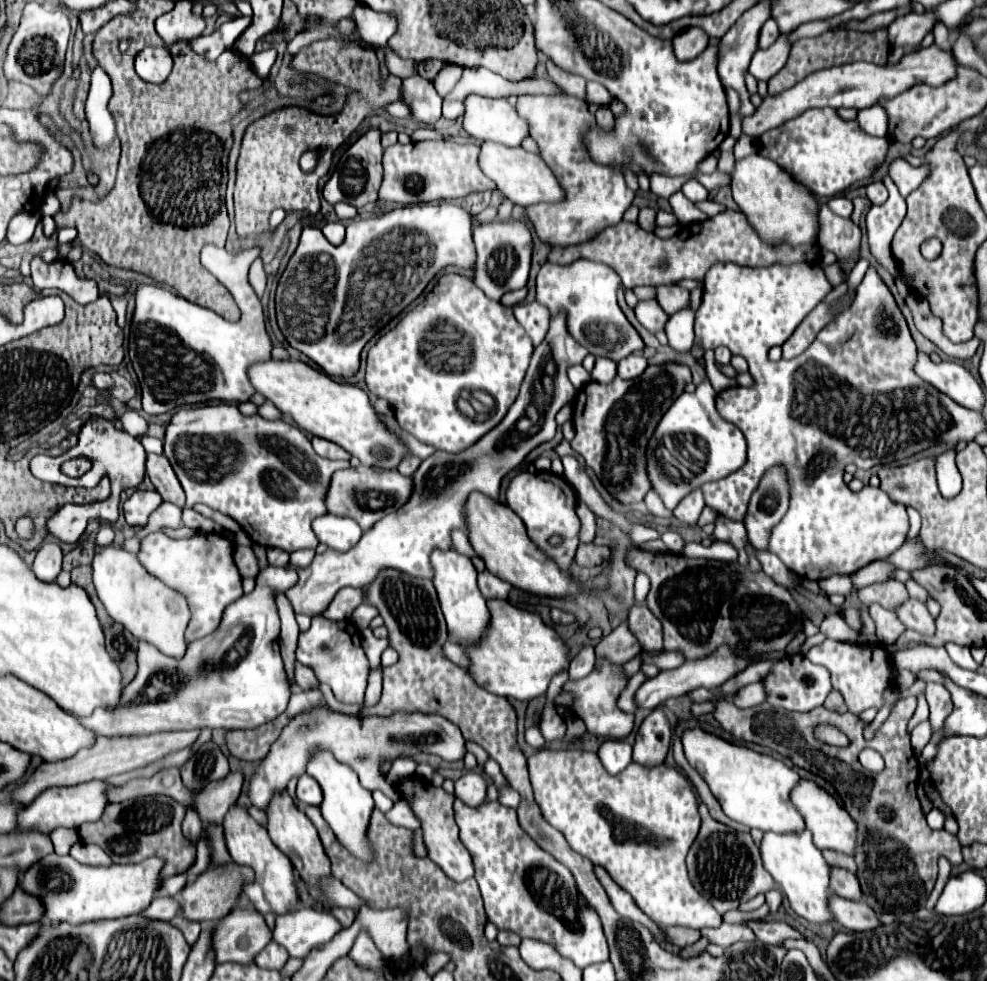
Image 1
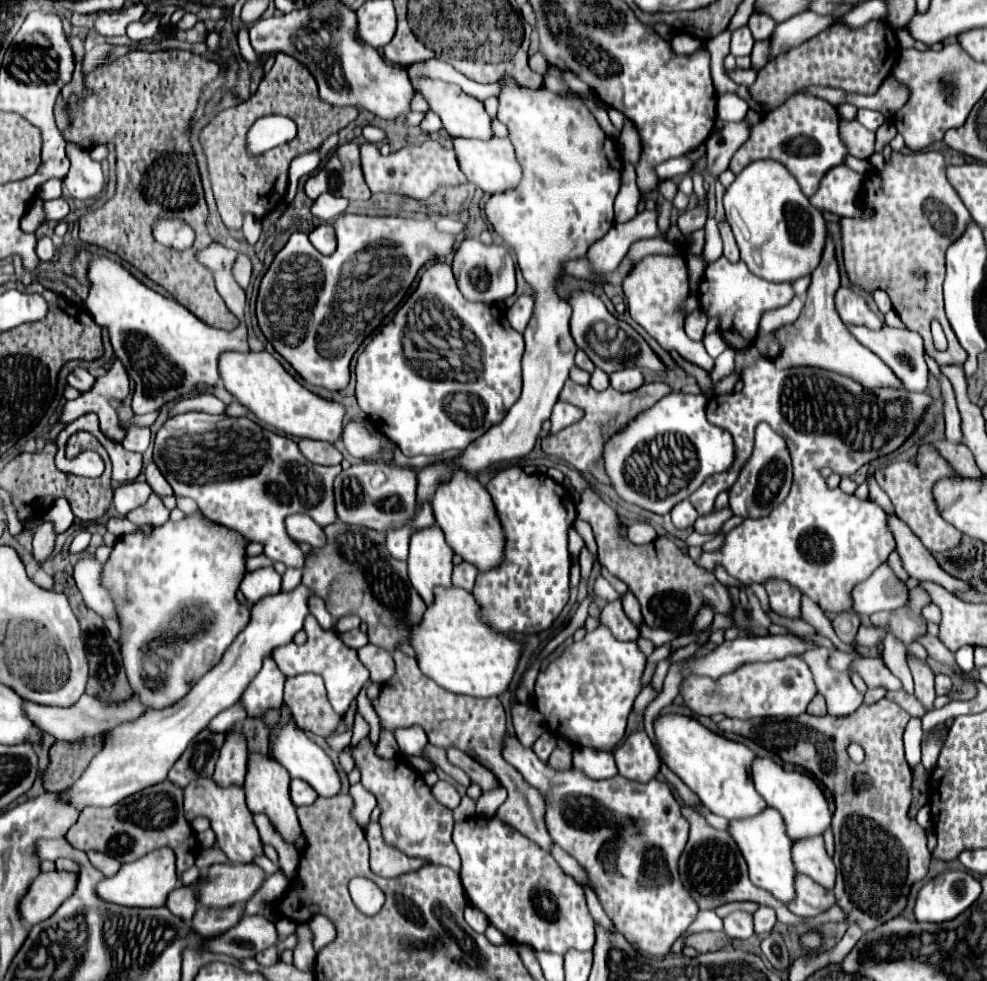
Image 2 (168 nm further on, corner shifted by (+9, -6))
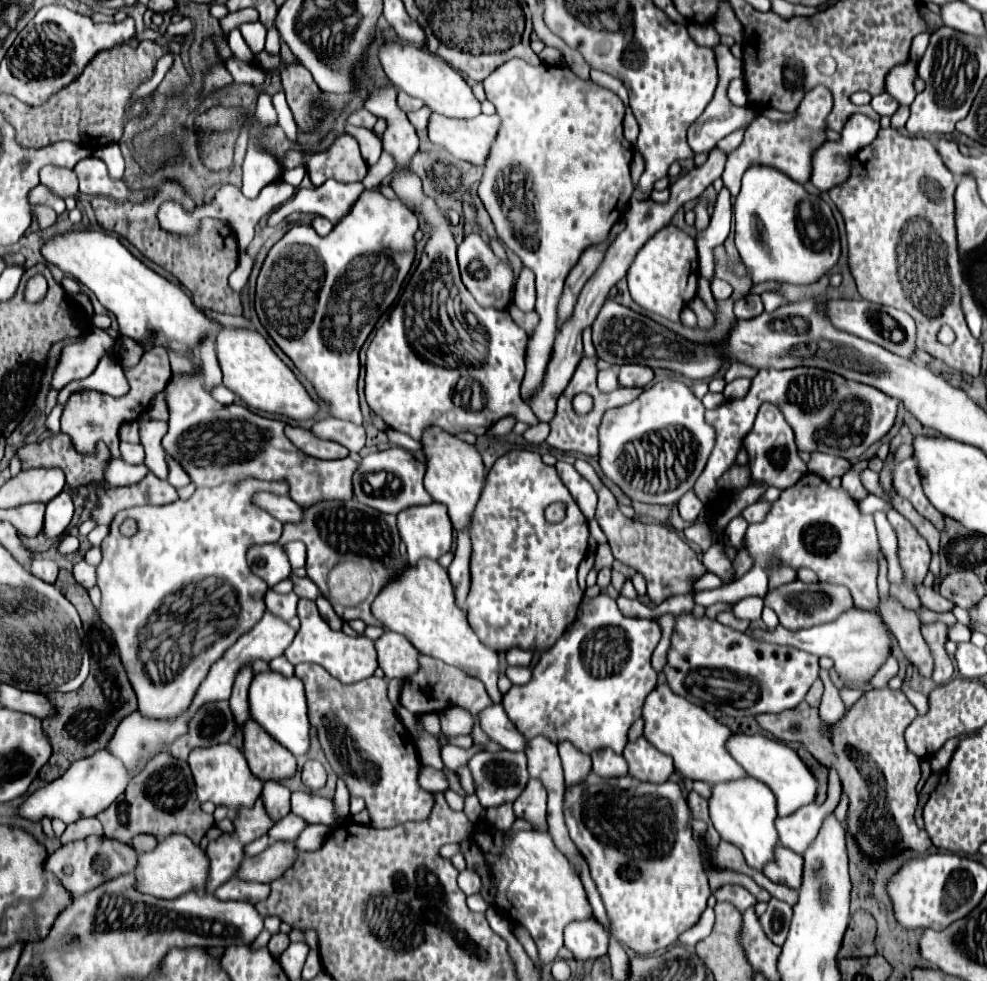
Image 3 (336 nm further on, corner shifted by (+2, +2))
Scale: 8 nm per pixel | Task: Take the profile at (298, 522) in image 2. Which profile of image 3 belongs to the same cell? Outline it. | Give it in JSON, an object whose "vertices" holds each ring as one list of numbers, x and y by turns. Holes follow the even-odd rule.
{"vertices":[[254,495,254,503,260,507,266,507,270,515,274,515,282,523,302,523,304,521,304,509,298,507,290,497,278,497,278,495]]}

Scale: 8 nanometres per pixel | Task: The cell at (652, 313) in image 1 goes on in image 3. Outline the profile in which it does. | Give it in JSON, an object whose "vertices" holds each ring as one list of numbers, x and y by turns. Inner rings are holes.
{"vertices":[[668,225,644,243,628,269,628,287,632,299,646,311,658,313,668,321,680,323,682,309,698,293,698,253,694,239,684,231]]}

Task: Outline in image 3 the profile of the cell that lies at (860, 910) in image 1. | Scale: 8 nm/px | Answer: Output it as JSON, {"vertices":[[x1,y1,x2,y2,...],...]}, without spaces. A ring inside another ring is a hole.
{"vertices":[[778,847,778,863,766,871,766,877,770,877,774,883,782,883,790,889,802,887,802,869,804,869,804,857,794,855,794,851,786,847]]}

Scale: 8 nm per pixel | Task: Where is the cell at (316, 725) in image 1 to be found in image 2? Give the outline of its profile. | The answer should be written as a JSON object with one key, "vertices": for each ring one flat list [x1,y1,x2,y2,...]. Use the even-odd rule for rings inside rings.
{"vertices":[[449,747,449,749,447,749,447,757,449,757,449,761,451,761,453,765,457,765,459,769,463,769,463,771,471,777,471,781,481,787,483,793,493,791,493,789,497,789,497,787,501,785,487,767,483,767,481,763,477,763,477,761,471,759,469,755,465,755,463,751,459,751,459,749,455,749,455,747]]}

